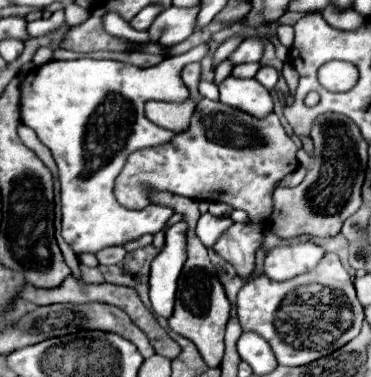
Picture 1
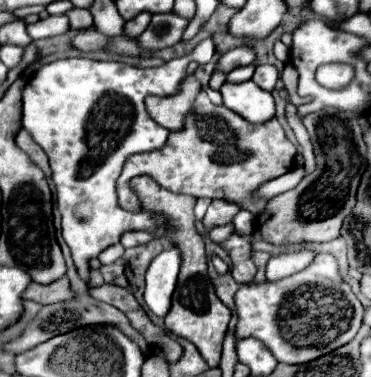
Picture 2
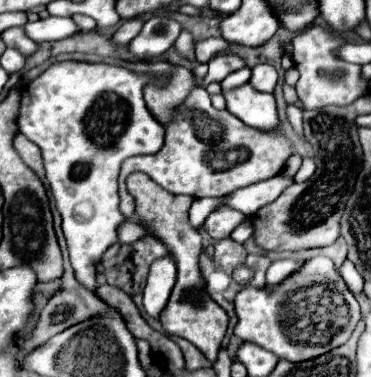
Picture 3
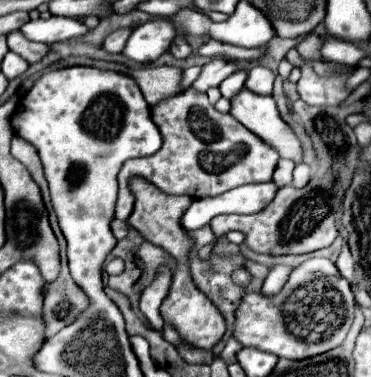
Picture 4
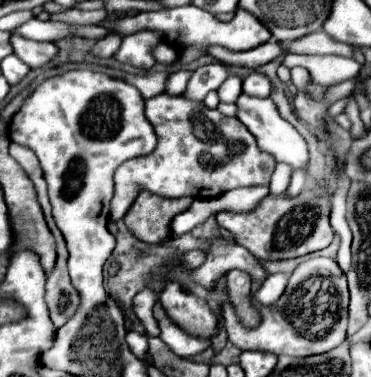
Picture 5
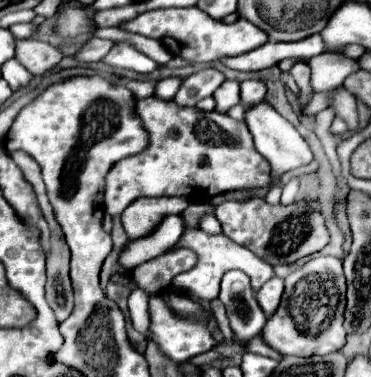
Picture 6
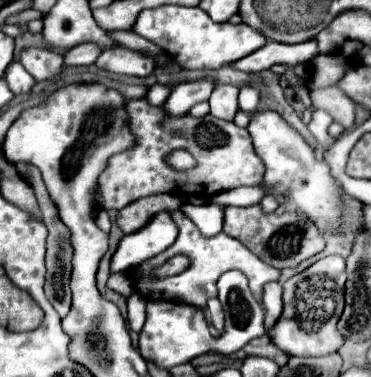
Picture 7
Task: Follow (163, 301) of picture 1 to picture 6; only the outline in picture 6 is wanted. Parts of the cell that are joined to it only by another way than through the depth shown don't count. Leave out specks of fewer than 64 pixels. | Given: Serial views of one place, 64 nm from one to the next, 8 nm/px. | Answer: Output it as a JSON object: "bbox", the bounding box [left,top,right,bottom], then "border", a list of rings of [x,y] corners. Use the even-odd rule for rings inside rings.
{"bbox":[128,290,150,336],"border":[[[134,290],[132,296],[128,298],[128,310],[130,310],[132,326],[138,332],[142,332],[144,336],[148,336],[148,324],[150,324],[150,316],[148,316],[148,294],[144,290]]]}

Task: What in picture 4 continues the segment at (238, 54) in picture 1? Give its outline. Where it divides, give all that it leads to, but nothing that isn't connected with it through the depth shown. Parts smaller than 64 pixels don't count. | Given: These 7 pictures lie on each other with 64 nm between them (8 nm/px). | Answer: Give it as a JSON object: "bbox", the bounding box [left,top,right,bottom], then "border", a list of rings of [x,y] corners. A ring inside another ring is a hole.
{"bbox":[192,58,236,92],"border":[[[214,58],[212,62],[208,62],[206,66],[202,66],[200,76],[194,80],[192,88],[196,92],[206,92],[208,88],[216,88],[226,76],[230,76],[232,72],[236,72],[236,64],[224,58]]]}

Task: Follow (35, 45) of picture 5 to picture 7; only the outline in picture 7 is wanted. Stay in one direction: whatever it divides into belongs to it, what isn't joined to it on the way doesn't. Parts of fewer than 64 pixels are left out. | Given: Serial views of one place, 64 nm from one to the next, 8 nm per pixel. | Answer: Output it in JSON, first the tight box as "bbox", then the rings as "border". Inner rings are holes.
{"bbox":[20,48,62,82],"border":[[[28,48],[22,52],[20,64],[34,76],[36,82],[44,82],[62,72],[62,56],[48,48]]]}

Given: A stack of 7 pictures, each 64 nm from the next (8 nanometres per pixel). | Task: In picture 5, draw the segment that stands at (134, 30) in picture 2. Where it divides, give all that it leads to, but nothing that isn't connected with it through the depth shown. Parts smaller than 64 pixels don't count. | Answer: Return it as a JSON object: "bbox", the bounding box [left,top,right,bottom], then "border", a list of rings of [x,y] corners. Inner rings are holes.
{"bbox":[90,32,122,58],"border":[[[114,32],[114,34],[108,34],[106,38],[98,40],[98,42],[92,46],[90,54],[100,56],[100,58],[108,58],[108,56],[112,56],[112,54],[116,52],[116,48],[120,46],[120,40],[122,40],[120,34],[116,34],[116,32]]]}

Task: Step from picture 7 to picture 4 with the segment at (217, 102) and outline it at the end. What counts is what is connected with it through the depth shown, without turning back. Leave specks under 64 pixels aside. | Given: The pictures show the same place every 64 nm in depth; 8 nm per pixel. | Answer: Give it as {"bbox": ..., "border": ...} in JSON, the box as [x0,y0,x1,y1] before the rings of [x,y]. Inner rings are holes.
{"bbox":[220,70,246,100],"border":[[[242,70],[234,72],[232,76],[228,76],[228,78],[220,84],[220,92],[222,92],[222,96],[224,96],[226,100],[230,100],[230,96],[236,96],[236,92],[242,90],[244,80],[246,80],[246,72],[242,72]]]}

